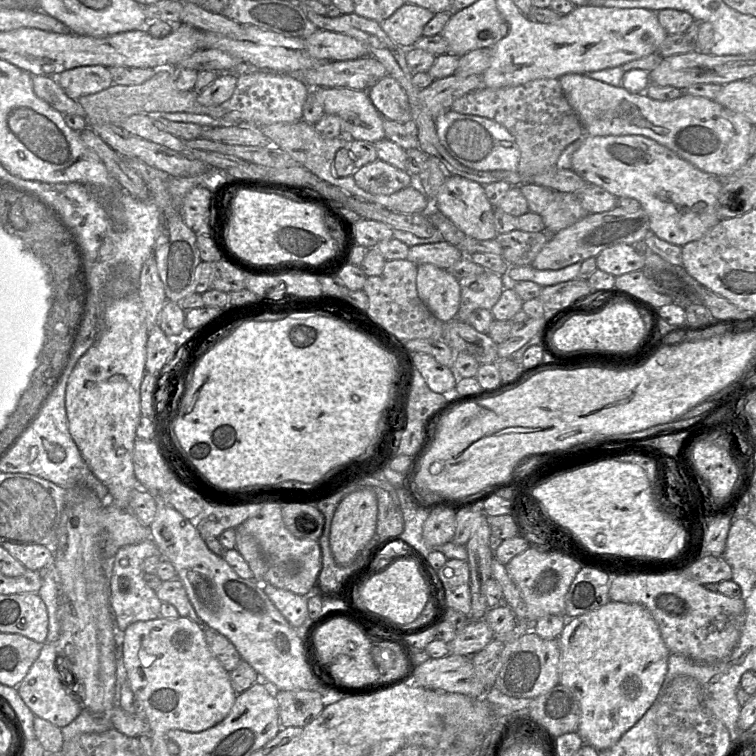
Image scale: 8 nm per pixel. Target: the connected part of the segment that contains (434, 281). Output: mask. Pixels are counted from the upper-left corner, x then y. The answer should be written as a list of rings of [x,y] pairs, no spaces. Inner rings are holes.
[[[433,264],[417,267],[417,292],[429,311],[442,322],[456,317],[460,306],[459,280]]]

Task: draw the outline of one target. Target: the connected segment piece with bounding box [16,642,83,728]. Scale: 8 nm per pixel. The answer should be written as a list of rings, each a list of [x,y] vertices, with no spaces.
[[[48,642],[42,644],[38,658],[16,688],[22,700],[36,717],[63,728],[82,712],[83,706],[75,693],[75,684],[71,688],[68,683],[62,683],[61,675],[56,668],[56,659],[56,646]]]

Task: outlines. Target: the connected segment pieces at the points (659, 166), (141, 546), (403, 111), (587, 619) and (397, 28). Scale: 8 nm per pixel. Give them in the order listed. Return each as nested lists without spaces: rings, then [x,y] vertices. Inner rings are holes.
[[[585,134],[572,156],[572,170],[617,198],[637,200],[648,215],[649,230],[670,244],[682,247],[696,241],[719,222],[719,193],[726,179],[701,171],[651,138]]]
[[[153,539],[122,546],[116,552],[113,572],[110,578],[110,604],[115,624],[123,631],[133,622],[161,617],[162,601],[159,599],[156,591],[150,588],[143,578],[143,561],[145,558],[153,555],[160,555],[161,559],[164,559]]]
[[[387,75],[367,90],[369,99],[377,111],[394,122],[405,124],[411,120],[409,101],[400,84]]]
[[[610,601],[596,610],[572,619],[567,619],[563,631],[558,637],[558,641],[560,647],[559,683],[569,688],[575,694],[581,709],[577,733],[583,739],[584,745],[590,745],[597,751],[607,750],[614,746],[620,738],[644,716],[660,695],[667,674],[668,659],[671,653],[665,645],[659,627],[651,613],[644,606],[637,603]]]
[[[405,3],[380,25],[394,43],[409,49],[423,36],[425,25],[434,15],[426,8]]]

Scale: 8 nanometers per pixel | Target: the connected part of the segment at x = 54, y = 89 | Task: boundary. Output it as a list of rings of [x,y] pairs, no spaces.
[[[34,75],[32,84],[38,98],[63,115],[78,115],[86,119],[85,110],[76,100],[70,99],[62,88],[48,76]]]

